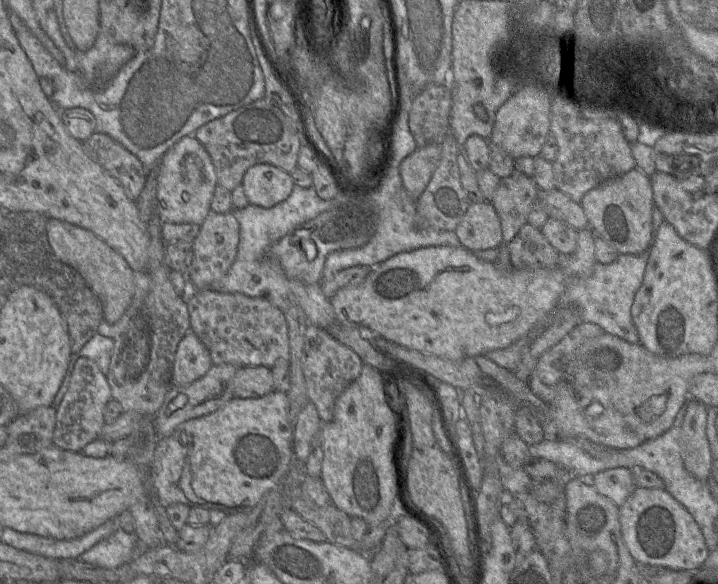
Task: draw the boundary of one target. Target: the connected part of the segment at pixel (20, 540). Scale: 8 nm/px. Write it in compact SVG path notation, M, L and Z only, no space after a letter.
M118 517L107 520L91 532L71 540L58 540L4 528L2 542L13 548L51 559L79 559L95 544L108 538L119 527Z

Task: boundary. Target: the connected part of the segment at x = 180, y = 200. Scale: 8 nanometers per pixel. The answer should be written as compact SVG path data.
M186 136L162 156L157 166L156 213L162 221L193 223L201 226L211 211L210 203L217 185L215 166L208 152L194 136Z

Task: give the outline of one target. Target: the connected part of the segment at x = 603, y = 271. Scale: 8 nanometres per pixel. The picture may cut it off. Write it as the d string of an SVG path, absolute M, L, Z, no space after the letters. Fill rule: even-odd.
M650 249L642 254L619 254L611 264L596 262L593 271L586 276L572 276L556 308L576 307L581 323L594 323L604 332L631 344L640 343L639 335L631 317L635 295L644 279Z

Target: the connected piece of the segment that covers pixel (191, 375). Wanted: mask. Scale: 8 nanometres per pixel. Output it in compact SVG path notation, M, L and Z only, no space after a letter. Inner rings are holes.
M189 328L176 350L170 380L171 387L183 387L193 383L212 365L207 348Z

